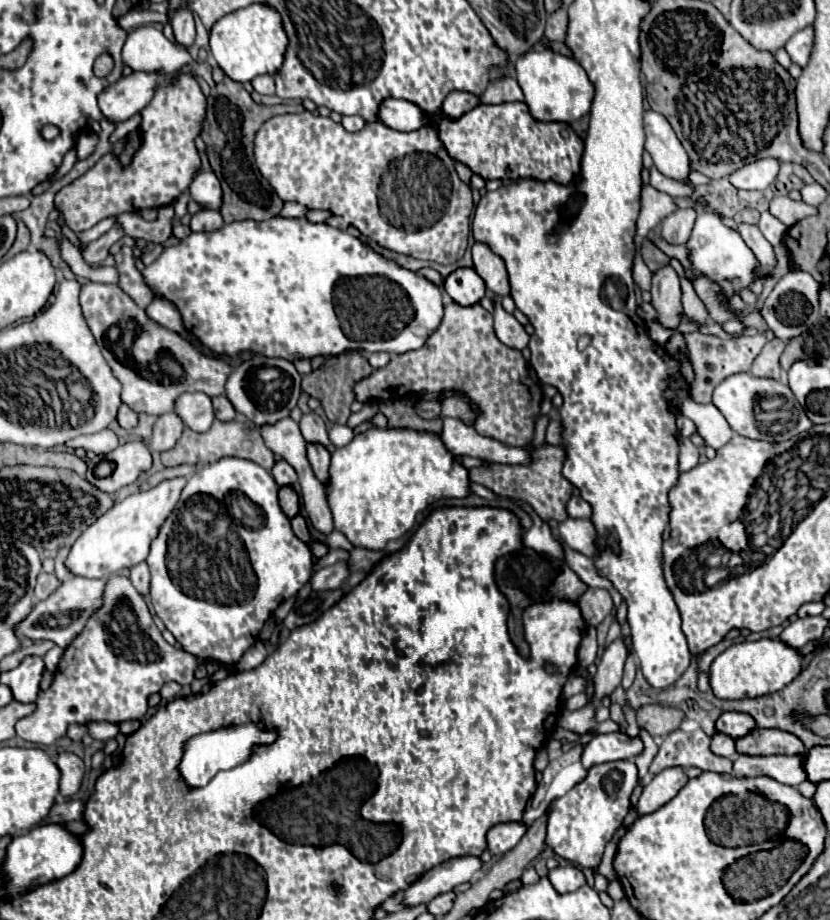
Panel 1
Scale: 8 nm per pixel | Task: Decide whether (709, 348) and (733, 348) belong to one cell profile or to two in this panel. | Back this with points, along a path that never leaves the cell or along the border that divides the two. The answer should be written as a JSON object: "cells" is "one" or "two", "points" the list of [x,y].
{"cells":"one","points":[[722,355]]}

